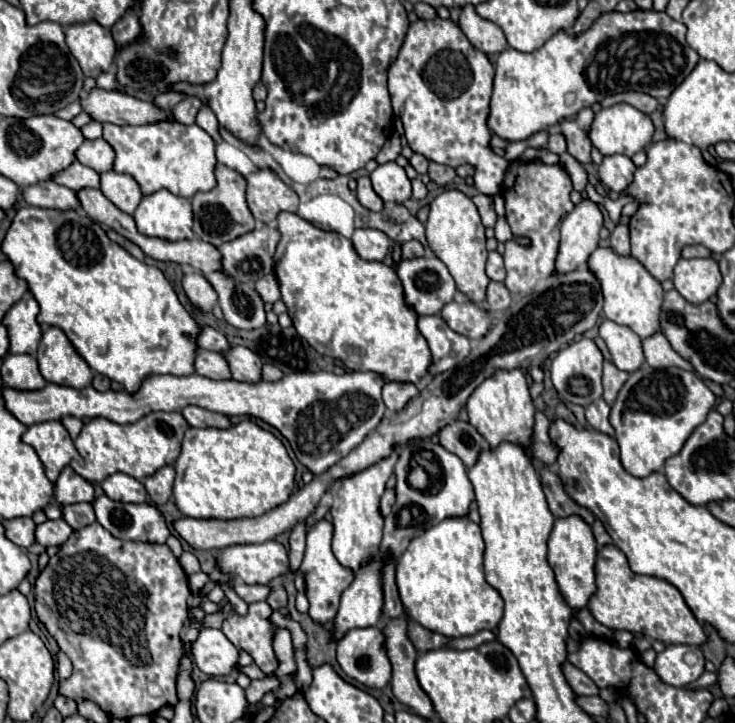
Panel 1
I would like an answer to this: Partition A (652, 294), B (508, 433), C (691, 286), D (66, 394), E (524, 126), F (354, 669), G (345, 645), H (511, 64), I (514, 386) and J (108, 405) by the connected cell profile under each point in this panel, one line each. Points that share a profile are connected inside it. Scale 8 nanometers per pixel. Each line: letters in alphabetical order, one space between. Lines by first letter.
A
B I
C
D J
E H
F G

